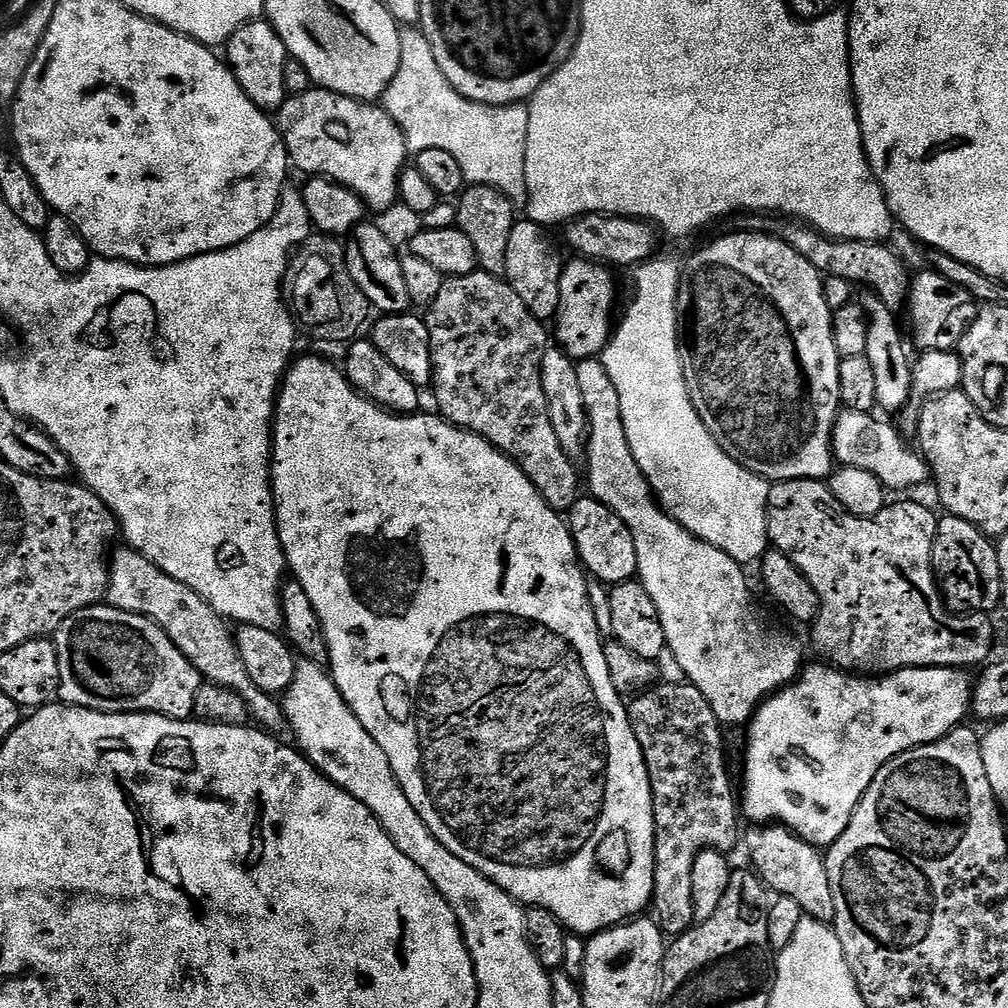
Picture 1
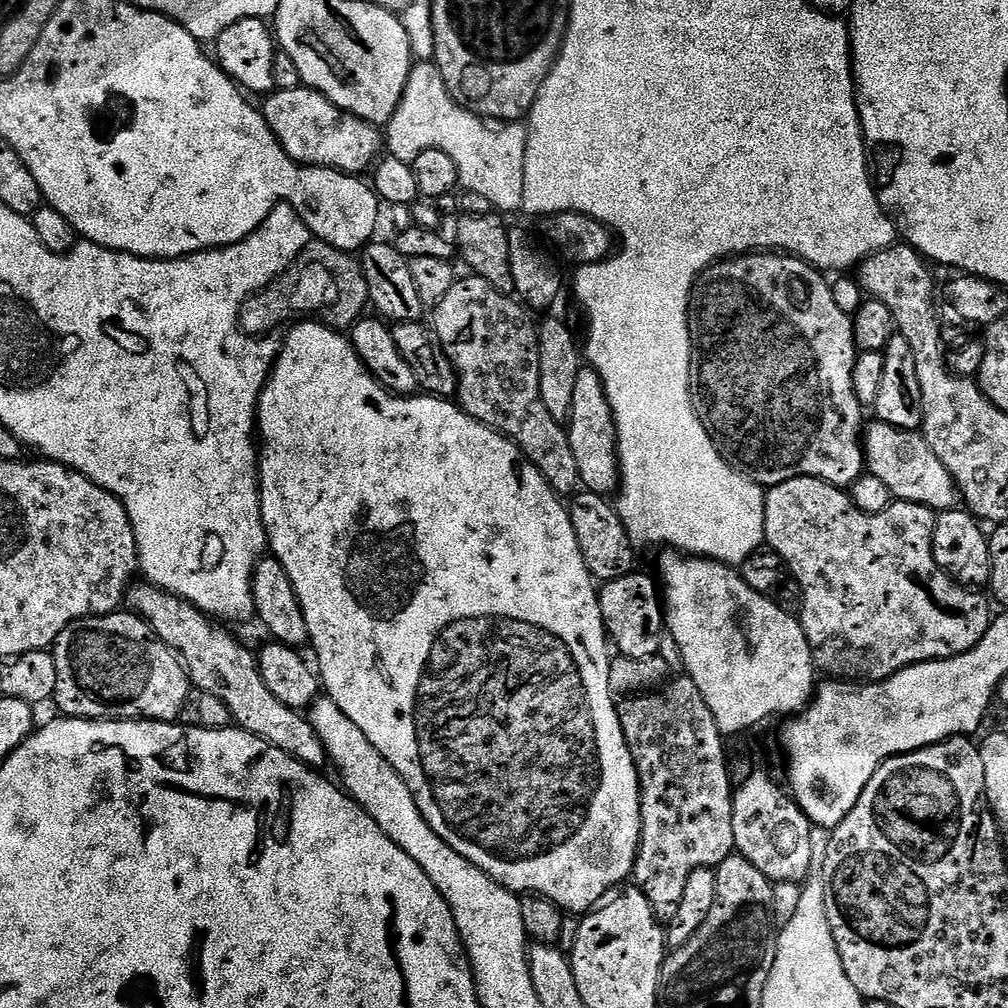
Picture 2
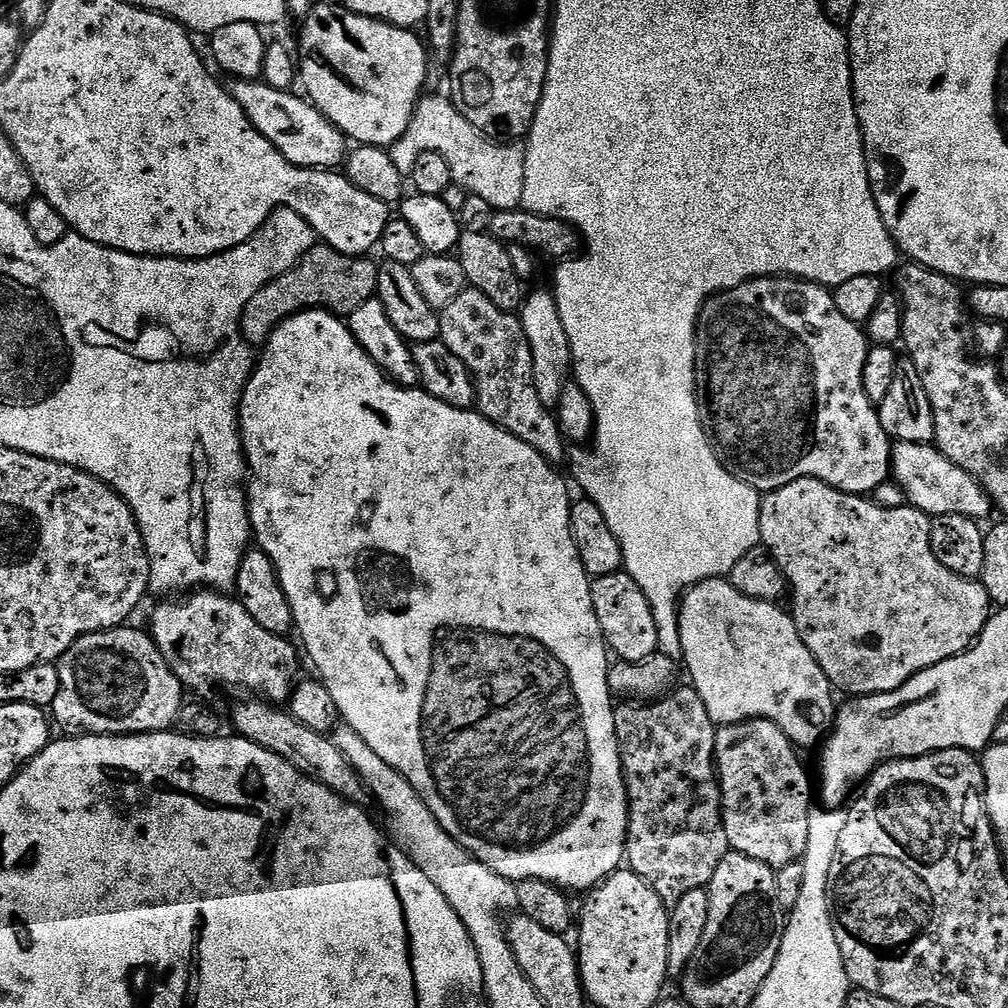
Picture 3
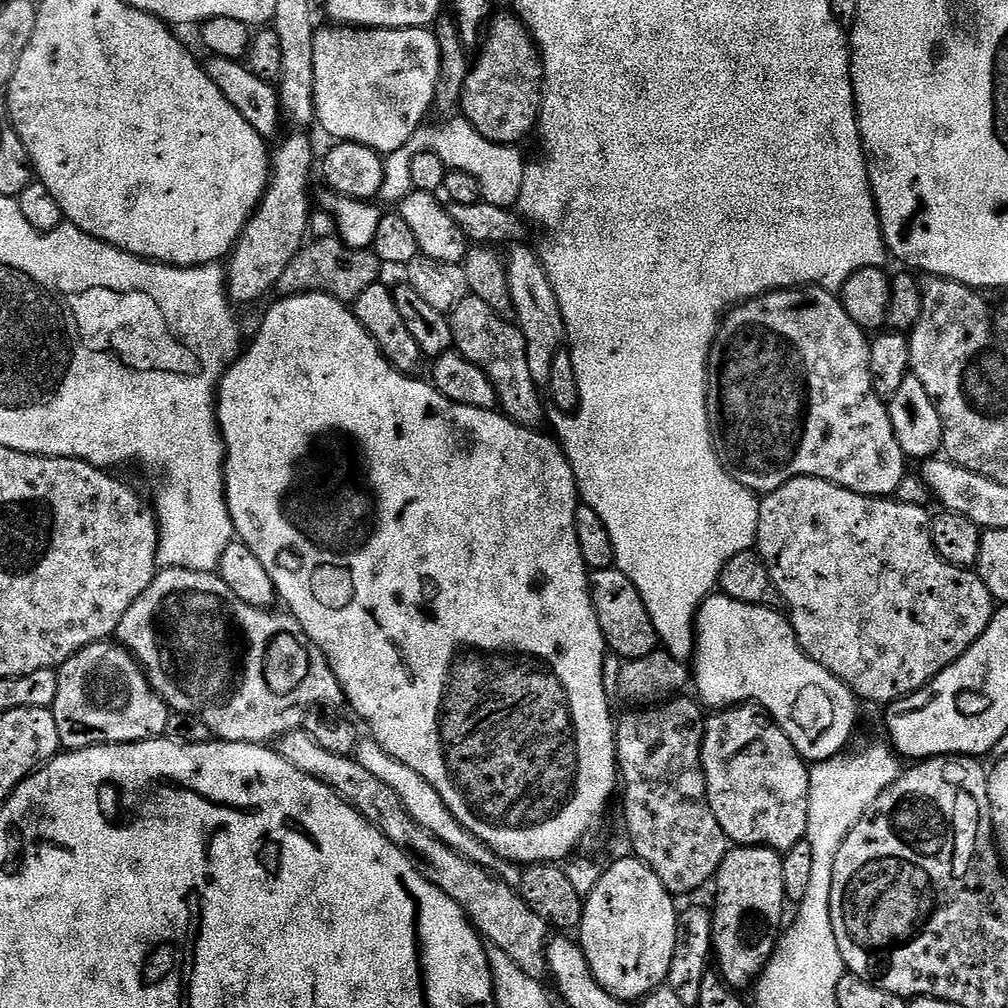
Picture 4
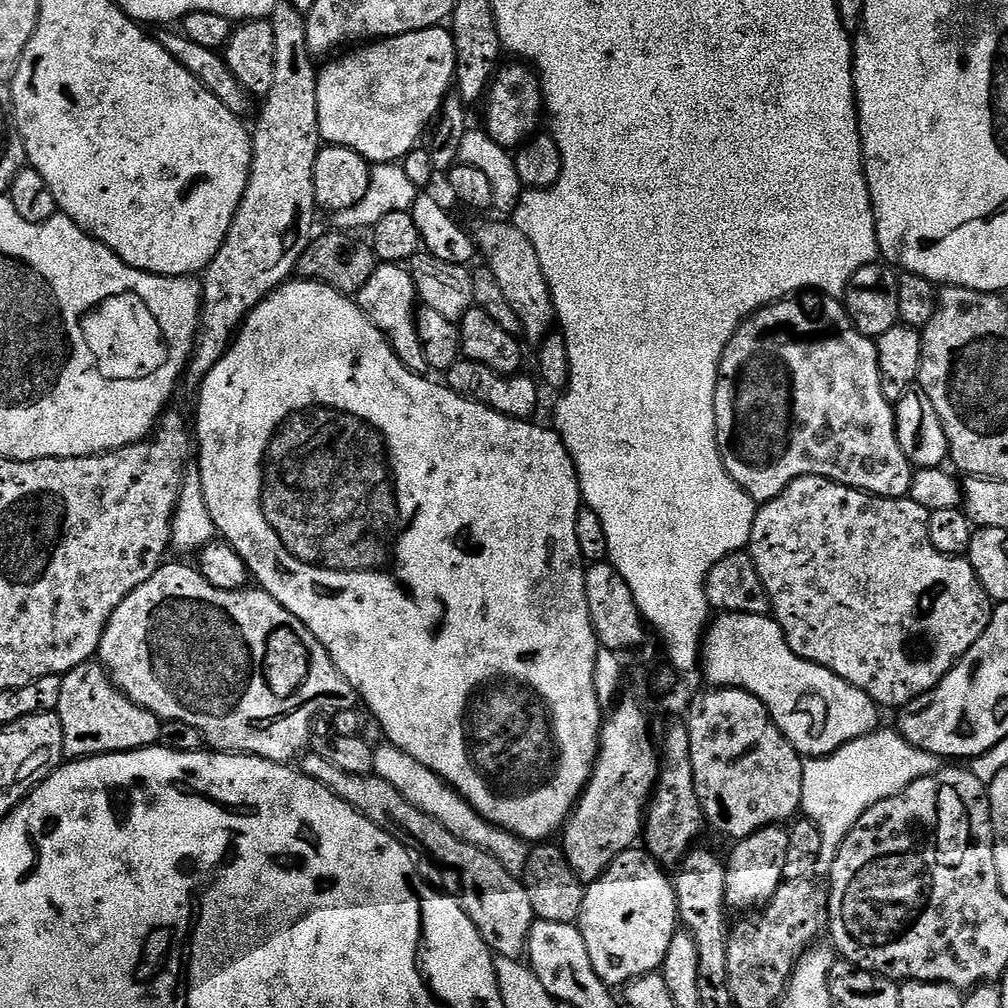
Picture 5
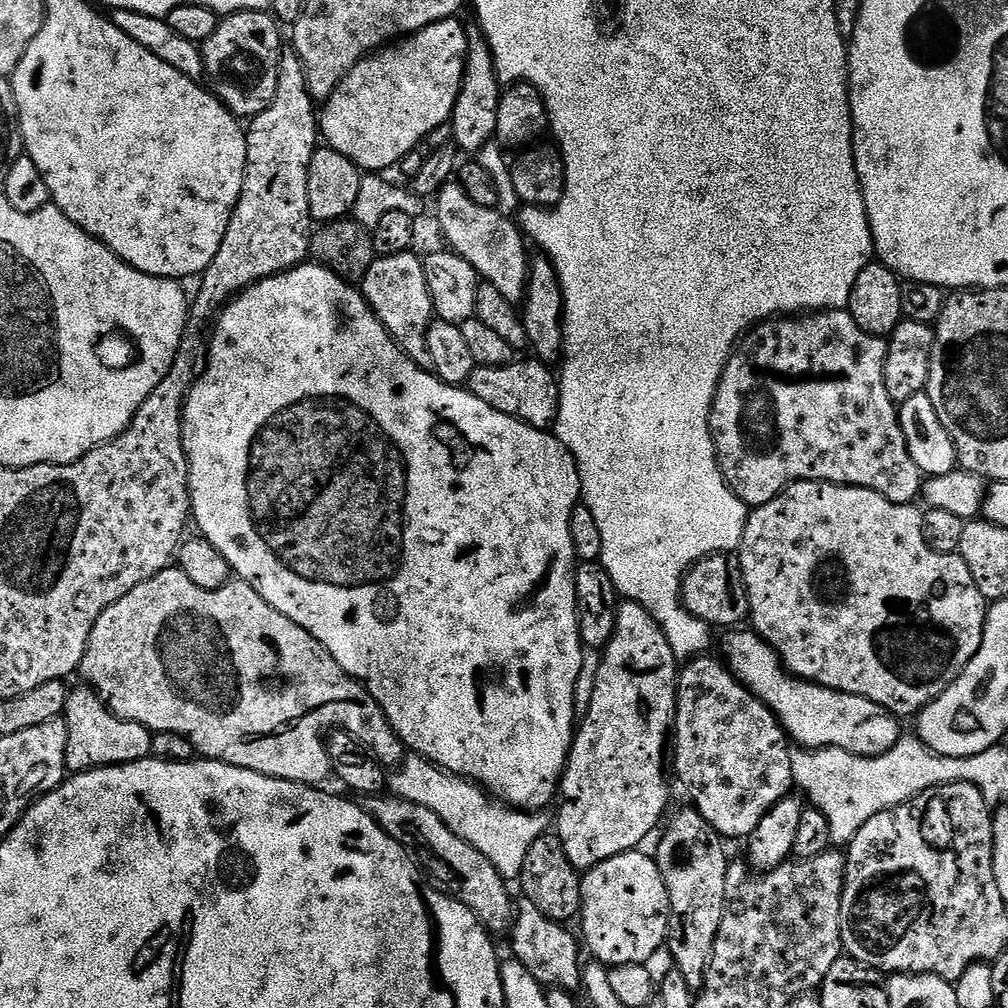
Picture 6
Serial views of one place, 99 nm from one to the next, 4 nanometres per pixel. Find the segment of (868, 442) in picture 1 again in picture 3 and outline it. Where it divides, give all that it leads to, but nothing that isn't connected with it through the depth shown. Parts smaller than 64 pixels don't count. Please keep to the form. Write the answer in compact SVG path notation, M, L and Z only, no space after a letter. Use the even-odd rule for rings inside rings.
M899 442L892 449L891 479L908 496L908 504L919 512L925 512L929 518L945 516L946 514L962 514L977 522L983 521L983 516L994 512L992 499L986 490L962 466L950 462L940 453L939 448L932 444L918 442Z

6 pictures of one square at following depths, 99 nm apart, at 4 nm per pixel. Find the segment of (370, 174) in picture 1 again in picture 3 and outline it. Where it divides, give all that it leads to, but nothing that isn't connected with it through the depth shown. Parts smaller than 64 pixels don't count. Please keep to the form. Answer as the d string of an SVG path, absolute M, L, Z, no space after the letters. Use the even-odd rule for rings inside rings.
M233 79L230 84L232 96L242 106L246 118L284 157L299 168L322 168L336 170L343 165L350 144L343 132L334 126L303 95L295 96L295 91L274 90L274 86L260 80Z

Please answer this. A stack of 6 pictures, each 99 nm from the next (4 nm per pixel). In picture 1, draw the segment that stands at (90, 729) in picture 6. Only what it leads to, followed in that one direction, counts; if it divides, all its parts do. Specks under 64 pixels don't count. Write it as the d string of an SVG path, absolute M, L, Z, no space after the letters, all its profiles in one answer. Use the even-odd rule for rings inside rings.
M101 602L92 605L90 608L83 608L74 614L70 614L70 618L66 618L62 622L62 626L56 629L54 643L58 650L58 670L60 671L60 691L58 696L63 703L71 704L78 708L89 708L95 712L153 712L159 716L168 716L171 720L193 719L196 711L198 690L202 683L200 671L192 665L190 658L186 658L186 654L182 654L182 650L178 650L178 646L174 646L174 642L170 642L167 634L153 620L148 620L145 616L139 616L133 612L118 610L107 603Z

